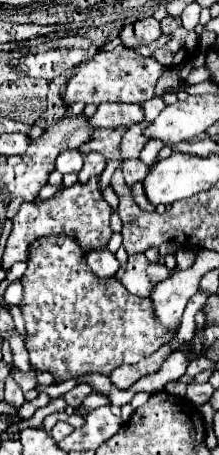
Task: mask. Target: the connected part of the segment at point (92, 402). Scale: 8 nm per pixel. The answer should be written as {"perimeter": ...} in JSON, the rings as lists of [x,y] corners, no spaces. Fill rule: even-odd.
{"perimeter":[[[94,391],[92,395],[88,395],[88,397],[82,401],[82,407],[78,409],[78,415],[80,415],[80,411],[82,411],[82,413],[90,413],[92,409],[102,407],[102,405],[110,405],[110,399],[108,399],[106,395],[102,395],[102,393]]]}

